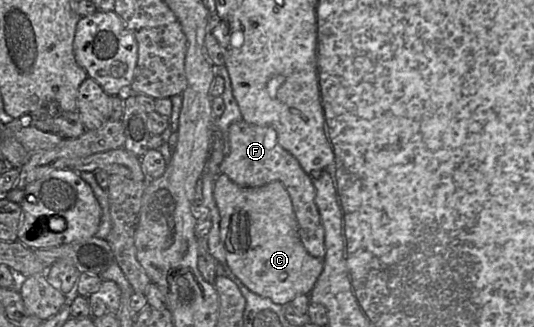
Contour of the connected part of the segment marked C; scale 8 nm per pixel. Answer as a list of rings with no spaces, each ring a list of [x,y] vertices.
[[[220,173],[214,180],[213,197],[220,215],[220,243],[227,265],[251,292],[286,305],[298,295],[309,295],[323,270],[323,260],[311,255],[302,244],[291,198],[279,181],[261,187],[241,187]]]

